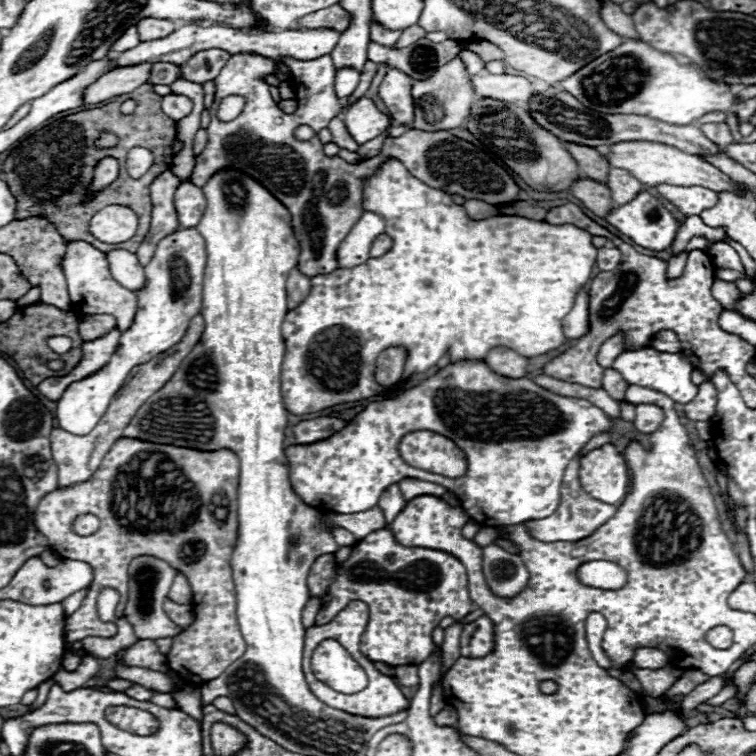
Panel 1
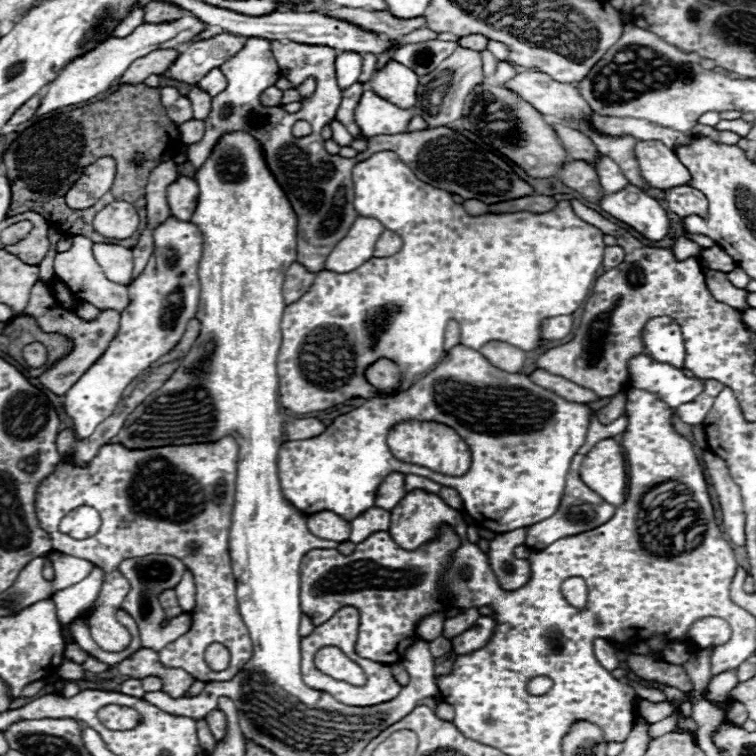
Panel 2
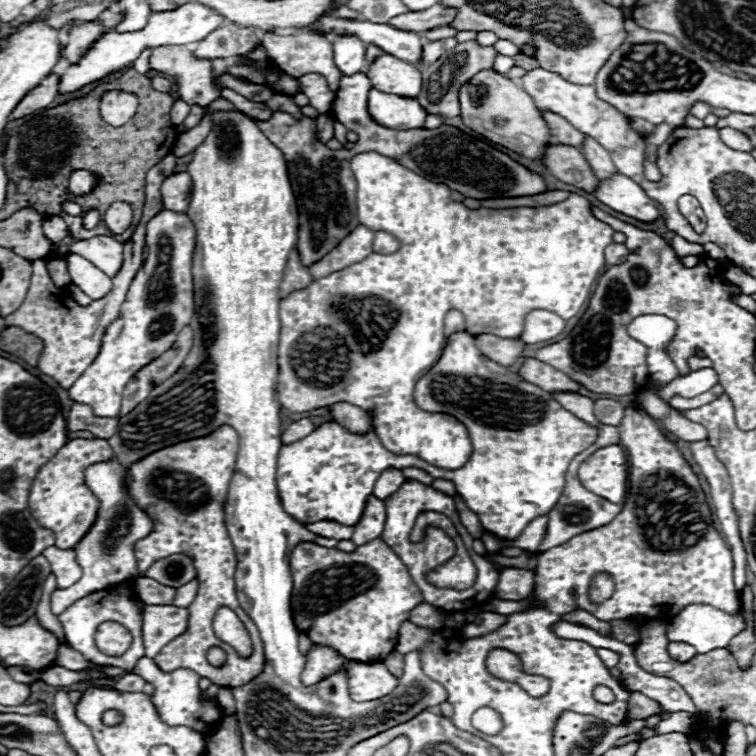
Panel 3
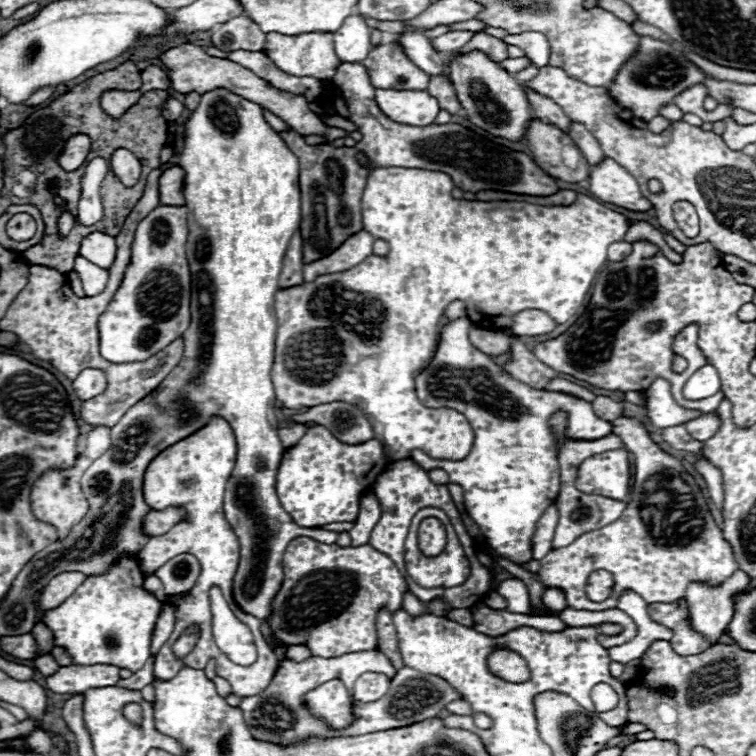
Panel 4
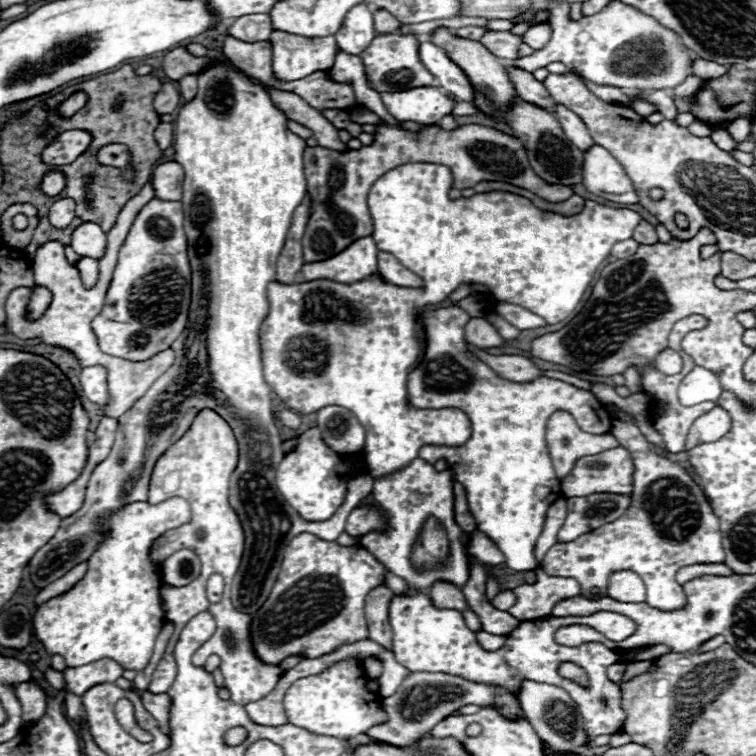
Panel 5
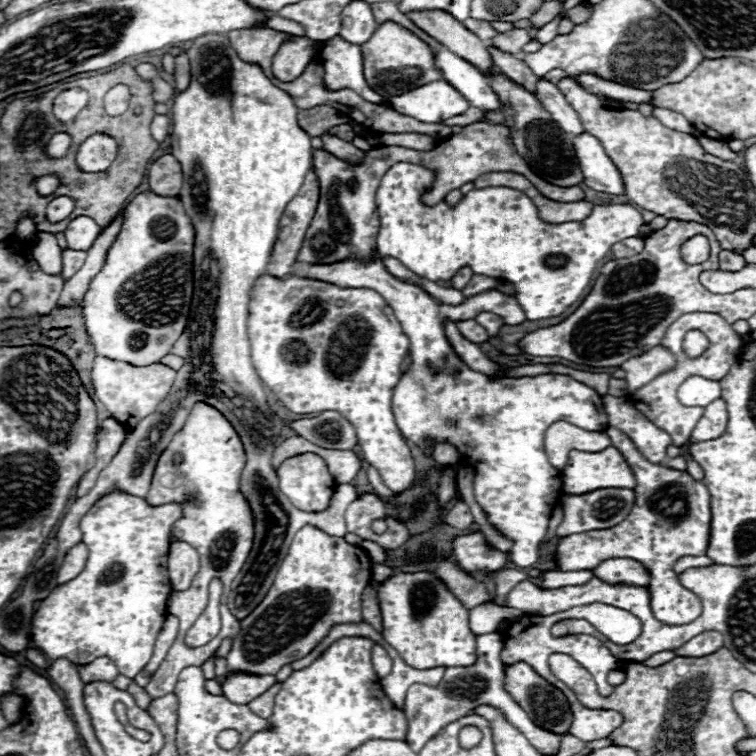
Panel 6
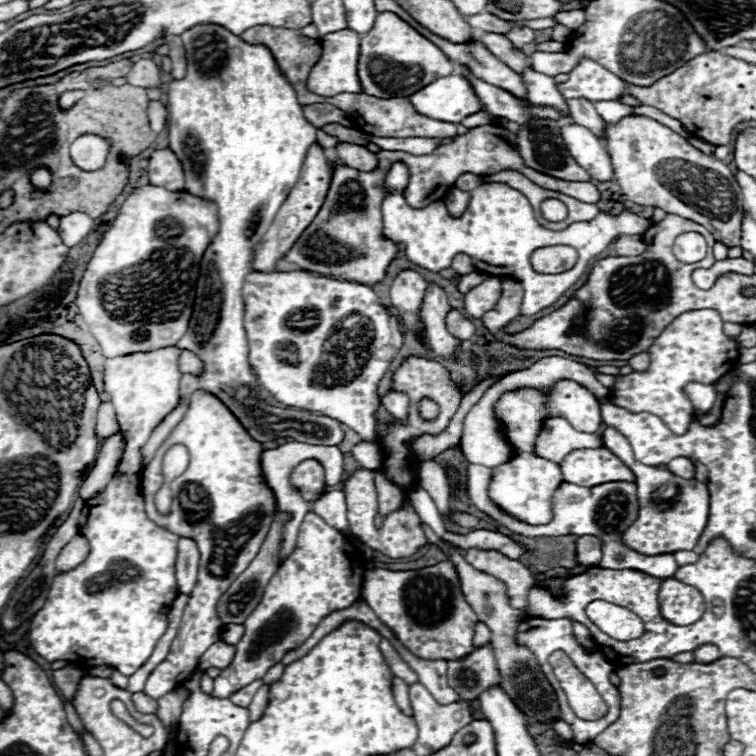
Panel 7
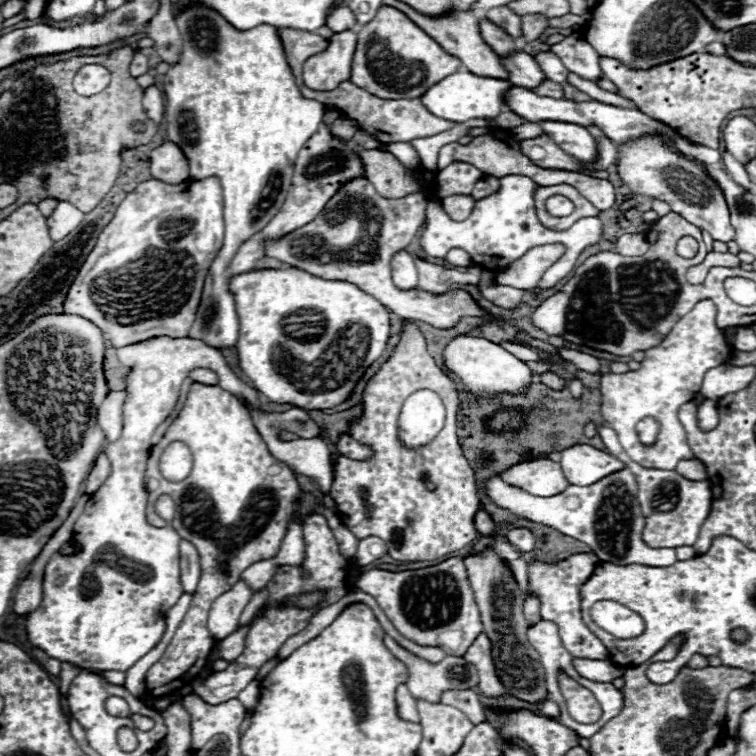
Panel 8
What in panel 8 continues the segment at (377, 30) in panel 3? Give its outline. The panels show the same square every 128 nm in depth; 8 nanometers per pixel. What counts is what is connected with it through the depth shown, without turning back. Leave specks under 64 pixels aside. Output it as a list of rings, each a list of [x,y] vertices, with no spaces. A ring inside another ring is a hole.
[[[512,88],[506,94],[506,106],[516,112],[518,116],[522,116],[526,122],[540,122],[540,120],[560,120],[560,122],[572,122],[572,124],[580,124],[580,126],[598,126],[614,144],[624,144],[632,138],[640,138],[644,134],[662,134],[670,144],[674,144],[674,130],[668,128],[662,122],[656,122],[652,118],[648,118],[642,112],[636,110],[628,110],[628,108],[618,108],[618,106],[610,106],[610,104],[602,104],[596,100],[590,102],[572,102],[566,98],[544,98],[544,96],[536,96],[534,92],[528,92],[524,88]]]

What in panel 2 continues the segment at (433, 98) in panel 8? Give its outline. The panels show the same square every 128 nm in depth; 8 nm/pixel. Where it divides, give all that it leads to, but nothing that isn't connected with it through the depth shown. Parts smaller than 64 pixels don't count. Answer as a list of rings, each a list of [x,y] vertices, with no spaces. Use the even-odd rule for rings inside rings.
[[[366,90],[356,108],[356,124],[366,136],[376,134],[400,134],[406,132],[408,122],[412,120],[412,108],[398,108],[396,104],[380,98],[376,92]]]

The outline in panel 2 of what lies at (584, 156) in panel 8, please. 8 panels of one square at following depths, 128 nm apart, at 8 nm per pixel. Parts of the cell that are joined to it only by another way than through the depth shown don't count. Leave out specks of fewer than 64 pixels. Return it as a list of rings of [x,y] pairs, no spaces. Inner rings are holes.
[[[632,184],[620,192],[606,194],[604,200],[600,200],[600,206],[604,212],[630,224],[650,240],[662,240],[668,234],[670,220],[666,210],[658,204],[658,200]]]

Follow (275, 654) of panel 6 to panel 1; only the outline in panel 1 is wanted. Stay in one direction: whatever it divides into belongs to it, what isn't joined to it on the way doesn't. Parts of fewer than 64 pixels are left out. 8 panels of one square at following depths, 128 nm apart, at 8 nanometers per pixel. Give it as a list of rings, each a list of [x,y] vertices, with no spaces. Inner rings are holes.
[[[388,528],[376,530],[376,532],[368,534],[366,538],[362,538],[360,542],[356,542],[352,548],[352,556],[346,562],[342,562],[342,568],[336,572],[334,582],[330,582],[332,562],[338,562],[338,560],[334,560],[334,554],[324,554],[324,556],[318,556],[310,568],[310,576],[308,576],[310,596],[320,596],[320,600],[322,600],[322,606],[316,614],[316,624],[330,622],[332,616],[336,616],[340,612],[340,608],[344,608],[352,600],[366,602],[370,608],[370,618],[368,618],[366,630],[362,634],[360,652],[372,662],[384,662],[390,666],[406,666],[406,664],[418,666],[436,648],[436,644],[432,642],[434,626],[438,626],[444,616],[462,620],[466,614],[470,614],[476,608],[468,596],[466,568],[464,568],[464,564],[460,564],[460,560],[456,560],[452,554],[440,552],[440,550],[402,546],[394,540],[394,536]]]

